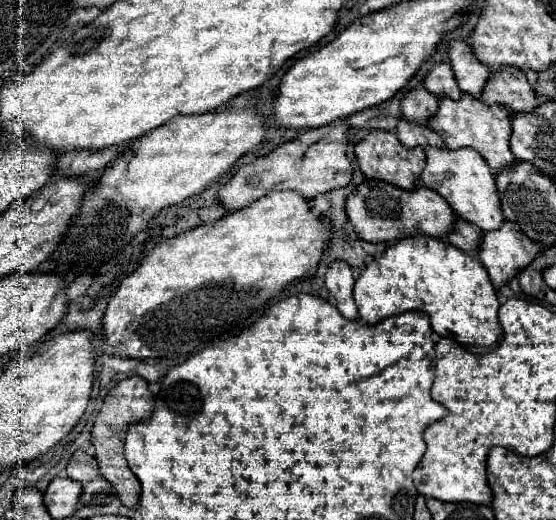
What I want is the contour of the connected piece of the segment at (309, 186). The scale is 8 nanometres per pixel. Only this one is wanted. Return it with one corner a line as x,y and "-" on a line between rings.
336,121
318,129
302,131
294,141
282,143
276,151
258,157
256,161
242,165
236,175
220,187
218,199
230,211
238,211
252,201
272,193
272,191
298,191
306,199
314,199
320,193
346,187
352,181
352,165
348,159
348,121

